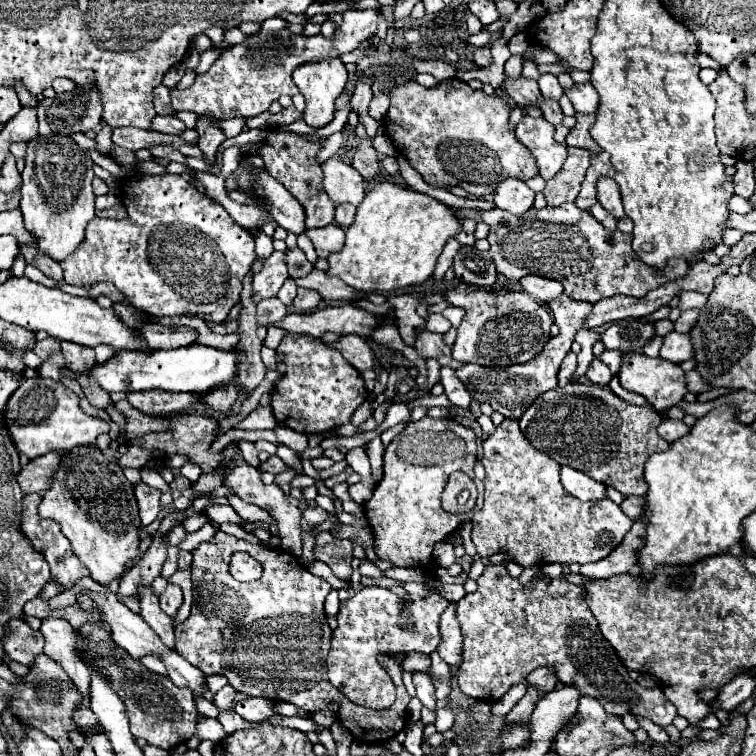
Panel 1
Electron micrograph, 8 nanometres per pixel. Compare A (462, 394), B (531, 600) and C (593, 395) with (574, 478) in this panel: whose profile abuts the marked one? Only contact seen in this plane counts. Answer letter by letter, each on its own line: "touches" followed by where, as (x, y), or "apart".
A: apart
B: apart
C: touches (584, 473)

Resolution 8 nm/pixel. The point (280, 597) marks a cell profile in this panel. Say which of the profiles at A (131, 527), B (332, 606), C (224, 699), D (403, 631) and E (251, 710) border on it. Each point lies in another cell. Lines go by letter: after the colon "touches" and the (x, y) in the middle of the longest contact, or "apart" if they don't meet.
A: apart
B: touches (324, 601)
C: touches (233, 687)
D: touches (391, 681)
E: touches (263, 696)

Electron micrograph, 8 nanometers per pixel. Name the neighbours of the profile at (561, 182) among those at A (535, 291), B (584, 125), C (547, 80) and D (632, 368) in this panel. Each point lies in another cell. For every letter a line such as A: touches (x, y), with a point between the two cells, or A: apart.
A: apart
B: touches (580, 148)
C: apart
D: apart

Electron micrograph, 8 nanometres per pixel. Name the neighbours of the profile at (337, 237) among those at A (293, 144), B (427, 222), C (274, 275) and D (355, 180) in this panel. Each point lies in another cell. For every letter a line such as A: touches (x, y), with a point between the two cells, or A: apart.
A: touches (320, 226)
B: touches (343, 244)
C: apart
D: apart

